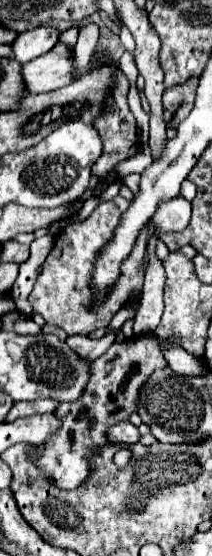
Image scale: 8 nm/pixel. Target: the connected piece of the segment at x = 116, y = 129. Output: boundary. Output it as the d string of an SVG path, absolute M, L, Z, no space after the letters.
M119 71L117 89L113 93L113 109L97 119L93 125L103 139L103 155L93 165L93 175L107 179L109 169L137 153L137 123L127 105L129 81Z

